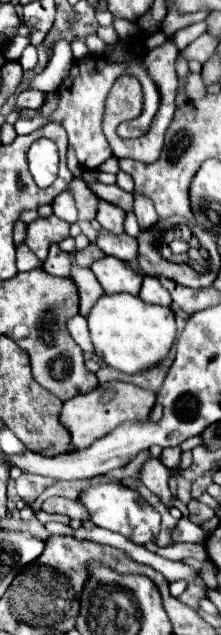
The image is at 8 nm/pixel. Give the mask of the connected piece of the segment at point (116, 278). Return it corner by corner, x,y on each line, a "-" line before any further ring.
106,256
92,264
92,272
96,274
100,286
106,294
132,294
138,296
142,286
142,274
128,268
114,256

